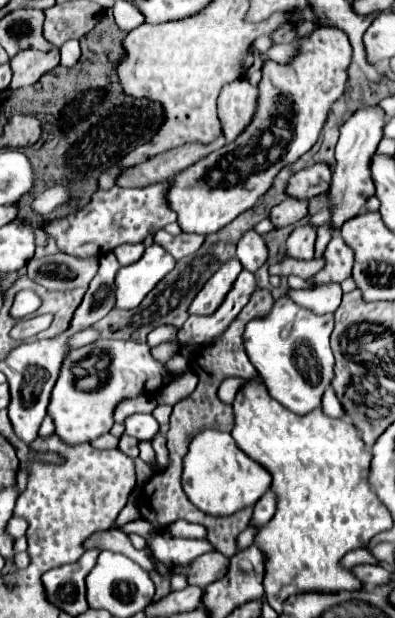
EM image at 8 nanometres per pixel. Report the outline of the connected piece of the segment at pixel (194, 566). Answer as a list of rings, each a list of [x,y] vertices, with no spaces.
[[[210,552],[210,554],[198,556],[186,568],[176,568],[174,572],[184,572],[184,574],[188,574],[190,584],[206,588],[214,580],[222,578],[226,574],[226,570],[228,570],[228,558],[222,556],[220,552]]]

